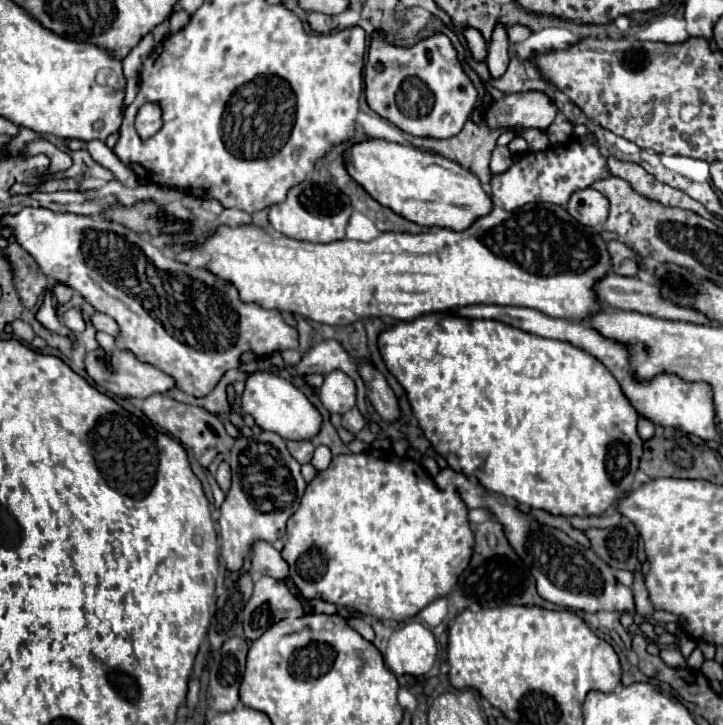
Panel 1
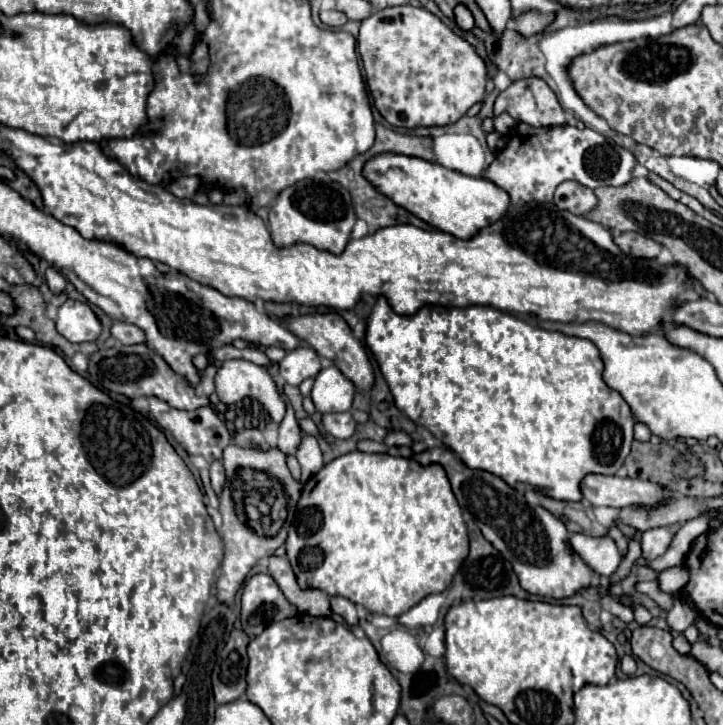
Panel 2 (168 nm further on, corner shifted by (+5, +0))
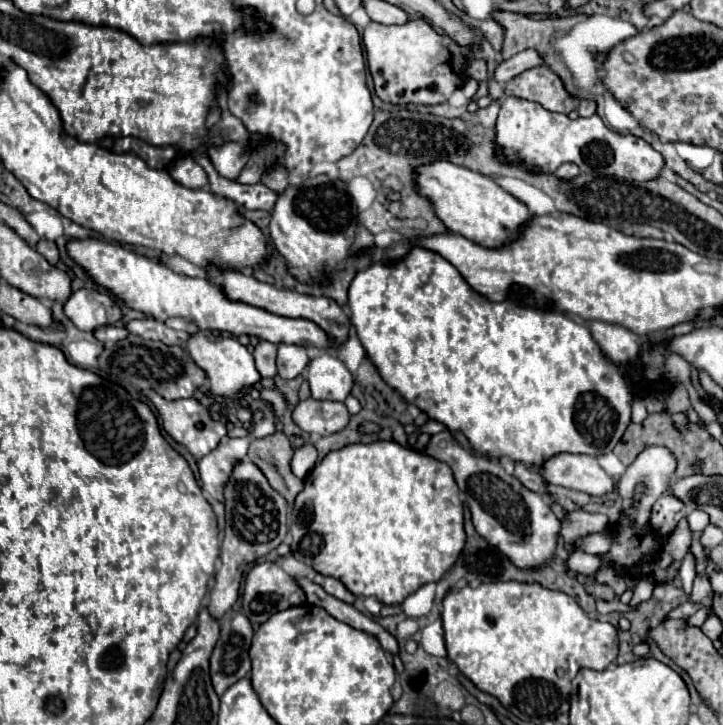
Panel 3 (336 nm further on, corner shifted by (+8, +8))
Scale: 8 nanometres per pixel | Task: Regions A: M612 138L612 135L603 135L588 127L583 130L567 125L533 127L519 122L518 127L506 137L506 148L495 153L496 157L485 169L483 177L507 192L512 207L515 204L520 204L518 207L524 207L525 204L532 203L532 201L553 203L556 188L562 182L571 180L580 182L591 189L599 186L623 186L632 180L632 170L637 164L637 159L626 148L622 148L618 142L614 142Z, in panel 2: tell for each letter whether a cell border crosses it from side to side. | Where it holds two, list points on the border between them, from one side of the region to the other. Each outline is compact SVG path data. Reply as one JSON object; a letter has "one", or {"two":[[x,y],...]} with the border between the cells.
{"A":"one"}

